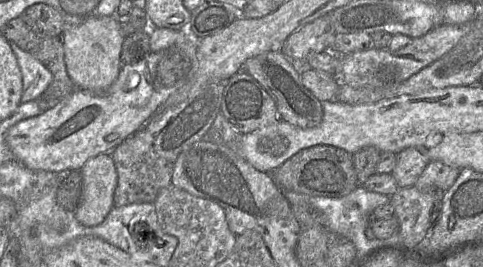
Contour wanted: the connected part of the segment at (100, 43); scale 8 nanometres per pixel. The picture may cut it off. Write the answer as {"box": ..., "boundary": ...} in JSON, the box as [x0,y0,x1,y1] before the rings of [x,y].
{"box":[62,16,124,94],"boundary":[[[116,16],[90,17],[76,26],[65,26],[62,40],[66,71],[75,87],[93,94],[104,94],[117,79],[124,42],[122,20]]]}

